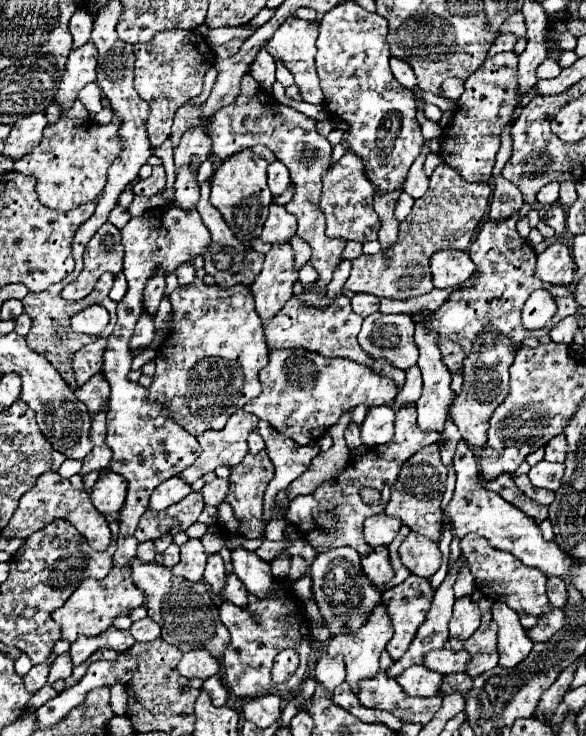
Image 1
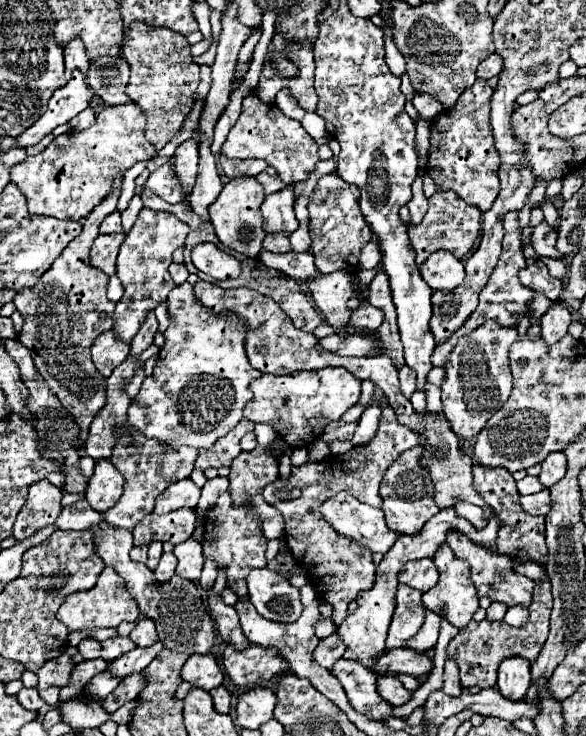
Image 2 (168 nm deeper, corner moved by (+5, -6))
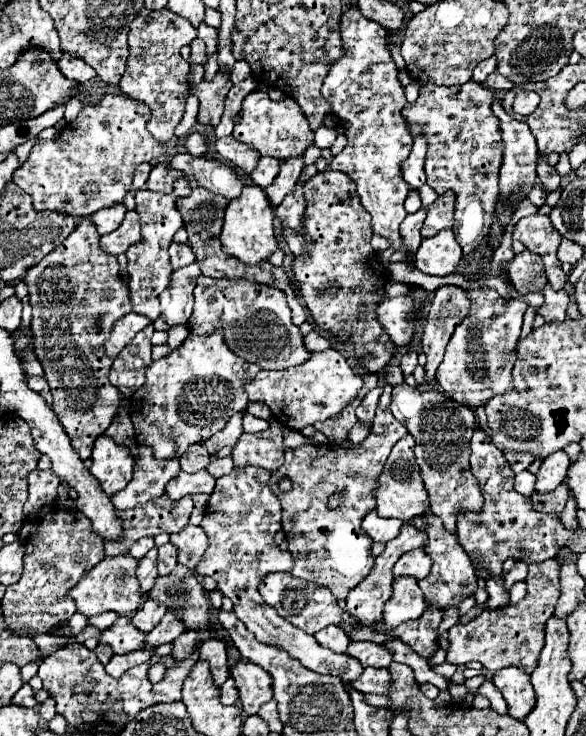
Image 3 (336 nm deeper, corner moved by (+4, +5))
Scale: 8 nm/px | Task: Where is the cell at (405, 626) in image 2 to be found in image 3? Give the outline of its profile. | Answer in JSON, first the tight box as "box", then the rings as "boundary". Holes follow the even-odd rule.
{"box":[383,576,425,628],"boundary":[[[407,576],[407,578],[395,578],[393,580],[393,596],[385,604],[383,618],[387,628],[395,628],[407,620],[415,620],[423,614],[425,610],[425,600],[423,592],[417,586],[417,580]]]}

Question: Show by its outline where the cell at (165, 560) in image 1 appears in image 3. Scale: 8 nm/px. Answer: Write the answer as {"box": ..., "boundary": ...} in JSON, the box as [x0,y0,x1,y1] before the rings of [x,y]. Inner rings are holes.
{"box":[157,542,177,574],"boundary":[[[167,542],[157,548],[157,568],[159,574],[169,574],[177,566],[177,548]]]}

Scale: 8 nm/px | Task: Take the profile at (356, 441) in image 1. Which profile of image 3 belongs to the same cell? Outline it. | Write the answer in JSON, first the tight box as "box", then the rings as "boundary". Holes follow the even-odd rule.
{"box":[319,398,359,444],"boundary":[[[355,398],[355,400],[351,400],[351,404],[349,404],[343,412],[339,412],[339,416],[327,418],[327,420],[319,426],[321,432],[327,436],[329,442],[341,444],[341,442],[347,440],[347,432],[349,432],[351,426],[357,422],[357,418],[355,418],[355,408],[357,408],[357,406],[359,406],[359,400]]]}

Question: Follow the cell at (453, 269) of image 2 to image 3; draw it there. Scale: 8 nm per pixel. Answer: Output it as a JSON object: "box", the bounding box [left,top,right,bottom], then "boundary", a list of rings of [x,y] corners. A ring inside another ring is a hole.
{"box":[415,230,461,276],"boundary":[[[443,230],[433,238],[425,238],[415,254],[415,268],[433,274],[447,276],[451,274],[461,260],[461,246],[457,244],[451,230]]]}

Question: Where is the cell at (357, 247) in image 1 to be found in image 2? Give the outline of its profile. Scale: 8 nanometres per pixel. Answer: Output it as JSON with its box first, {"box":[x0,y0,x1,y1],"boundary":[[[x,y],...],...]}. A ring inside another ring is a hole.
{"box":[258,251,318,283],"boundary":[[[262,251],[258,259],[272,269],[278,269],[286,273],[288,277],[308,283],[312,277],[318,277],[318,269],[314,267],[314,257],[312,253],[284,253],[284,255],[274,255],[268,251]]]}

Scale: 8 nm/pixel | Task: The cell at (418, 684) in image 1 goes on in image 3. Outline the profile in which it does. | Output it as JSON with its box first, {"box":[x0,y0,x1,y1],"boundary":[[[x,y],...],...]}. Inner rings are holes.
{"box":[349,668,391,694],"boundary":[[[363,668],[359,680],[349,682],[351,688],[363,694],[387,694],[389,692],[391,674],[387,668]]]}

